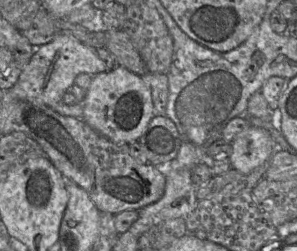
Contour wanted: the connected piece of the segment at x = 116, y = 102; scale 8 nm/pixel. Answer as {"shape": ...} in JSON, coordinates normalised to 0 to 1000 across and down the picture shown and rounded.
{"shape":[[[411,263],[310,307],[276,410],[276,474],[320,522],[384,566],[458,566],[522,462],[508,355],[478,311]]]}

